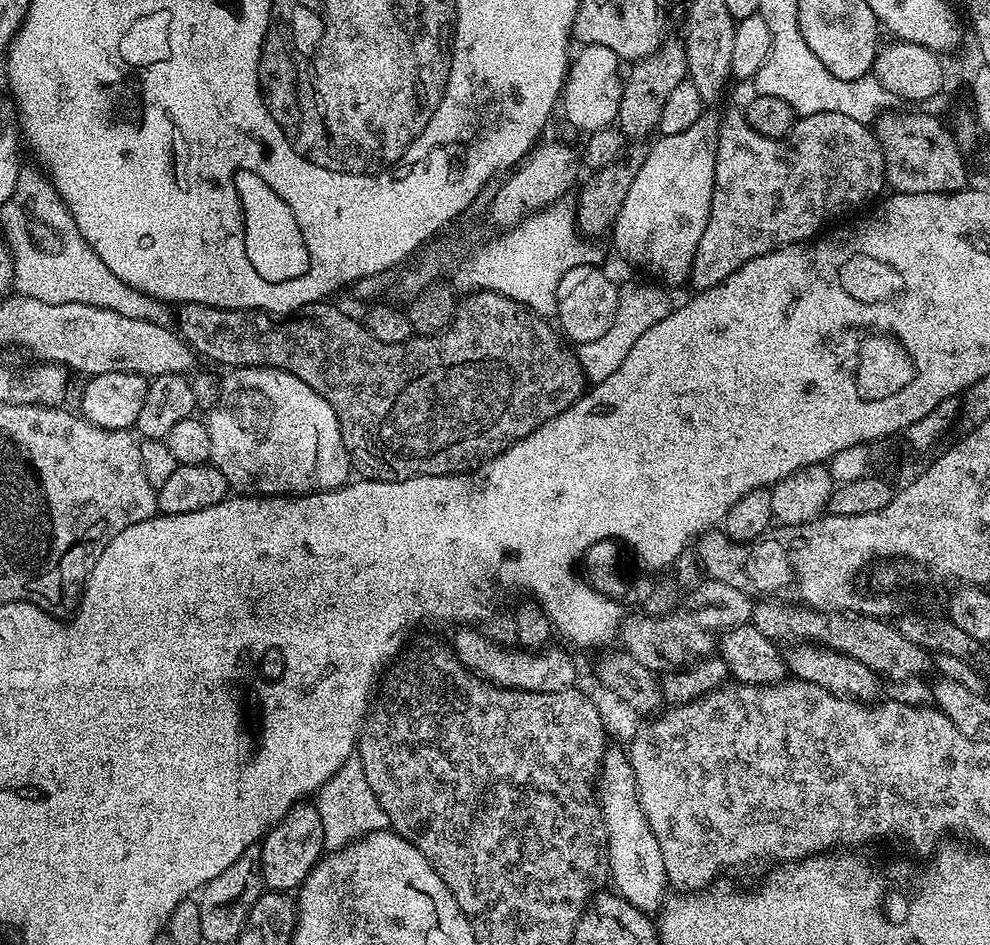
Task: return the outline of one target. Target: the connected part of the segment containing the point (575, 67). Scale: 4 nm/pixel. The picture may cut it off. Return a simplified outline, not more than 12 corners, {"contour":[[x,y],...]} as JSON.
{"contour":[[597,44],[569,63],[562,112],[582,132],[611,127],[622,61]]}

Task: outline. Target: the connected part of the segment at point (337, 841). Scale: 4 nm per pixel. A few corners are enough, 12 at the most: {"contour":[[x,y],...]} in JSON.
{"contour":[[359,759],[316,796],[325,847],[389,827]]}

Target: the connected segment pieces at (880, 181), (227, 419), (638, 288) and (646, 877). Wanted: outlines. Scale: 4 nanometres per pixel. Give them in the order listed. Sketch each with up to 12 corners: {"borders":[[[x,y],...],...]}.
{"borders":[[[728,120],[696,290],[886,188],[875,131]],[[234,368],[207,413],[236,490],[304,494],[320,447],[348,472],[326,398],[283,368]],[[619,289],[610,330],[579,345],[585,381],[610,378],[668,315],[665,289]],[[605,751],[598,803],[610,880],[639,912],[670,888],[632,764]]]}

